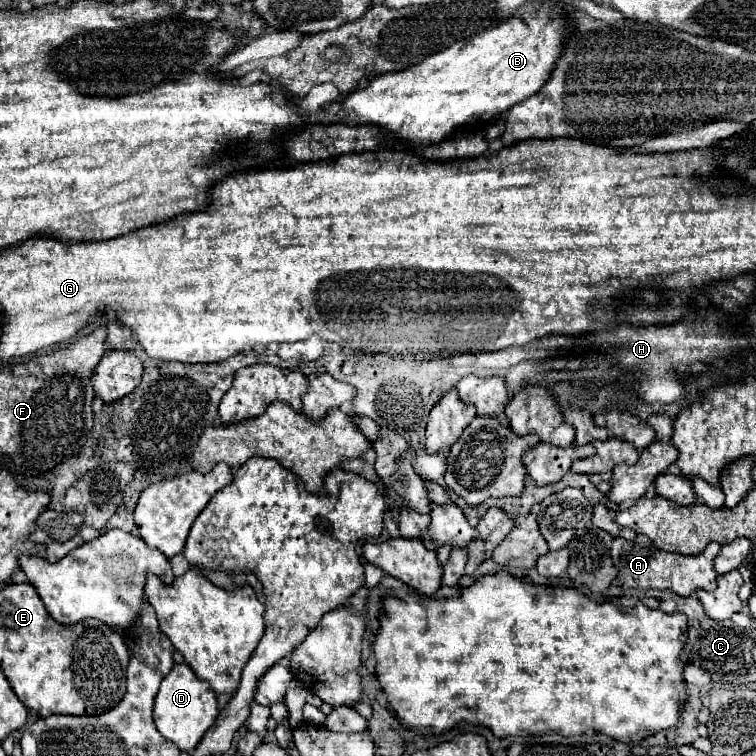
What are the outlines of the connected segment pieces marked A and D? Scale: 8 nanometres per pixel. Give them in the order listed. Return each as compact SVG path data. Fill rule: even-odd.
M636 534L634 540L614 538L610 554L614 560L614 568L618 568L618 580L622 588L656 588L656 590L672 590L678 596L690 596L696 590L714 590L716 586L716 572L714 572L714 556L720 552L718 542L710 542L704 552L696 556L678 556L672 552L662 552L652 546L650 538L644 534Z
M176 664L170 674L162 680L156 704L154 704L154 722L158 732L174 742L182 752L190 752L202 740L204 732L214 724L218 716L218 702L216 692L210 688L208 682L196 678L188 664Z

